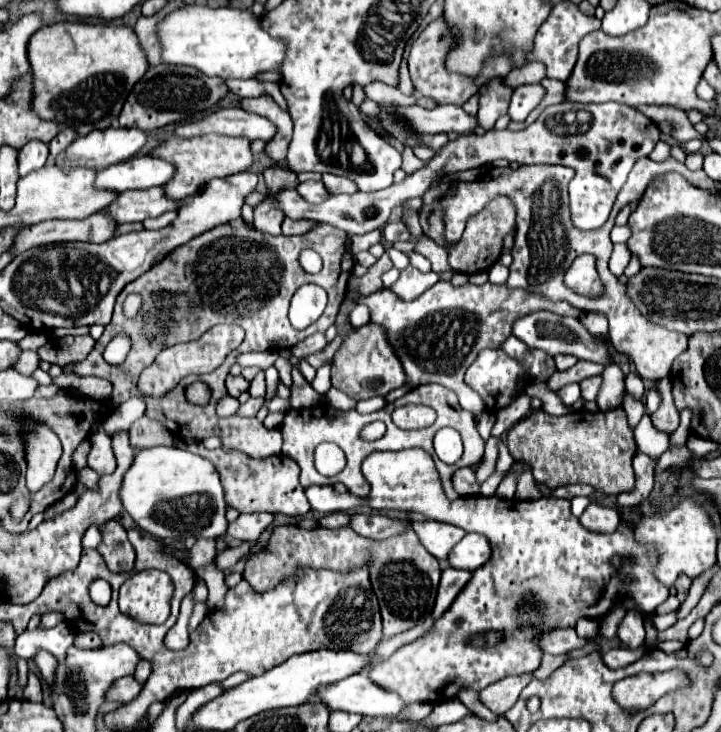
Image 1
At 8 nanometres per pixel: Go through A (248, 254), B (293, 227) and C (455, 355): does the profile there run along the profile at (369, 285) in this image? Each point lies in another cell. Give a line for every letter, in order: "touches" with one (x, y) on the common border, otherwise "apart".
A: touches (347, 283)
B: apart
C: touches (371, 292)

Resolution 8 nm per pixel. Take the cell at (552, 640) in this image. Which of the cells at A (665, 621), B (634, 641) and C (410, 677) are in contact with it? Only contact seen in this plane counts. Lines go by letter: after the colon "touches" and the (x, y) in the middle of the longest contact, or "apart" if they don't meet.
A: apart
B: apart
C: touches (547, 632)

